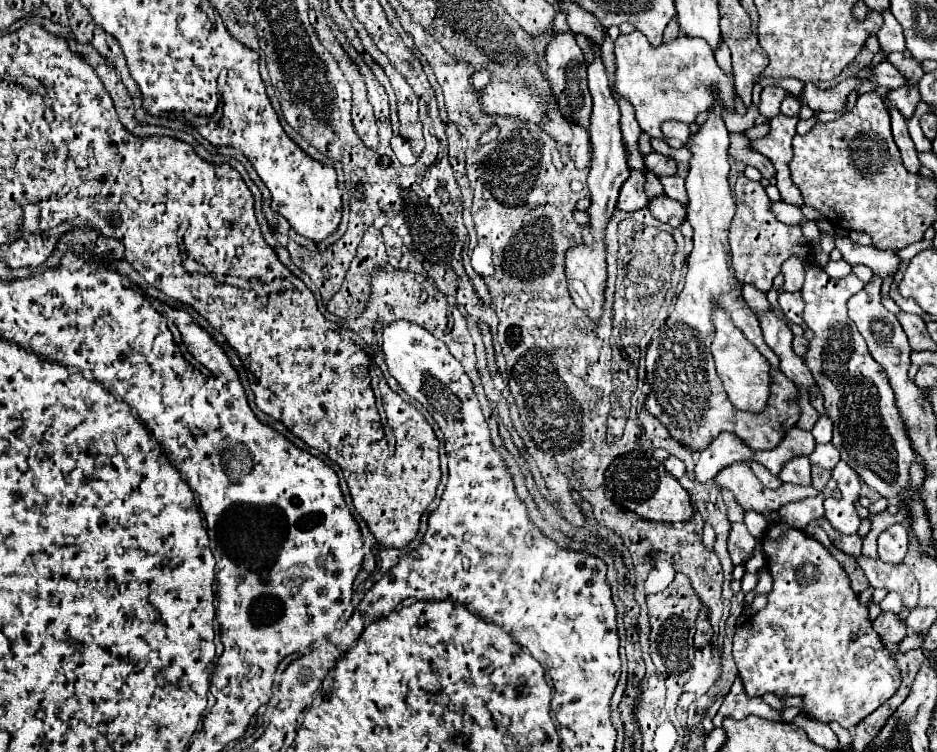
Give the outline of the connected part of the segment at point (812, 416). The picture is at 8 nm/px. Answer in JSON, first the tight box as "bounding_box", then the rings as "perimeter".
{"bounding_box":[796,391,820,431],"perimeter":[[[800,391],[800,405],[802,405],[802,417],[800,417],[800,421],[798,421],[796,427],[806,429],[806,431],[812,431],[812,427],[816,425],[820,413],[810,405],[810,399],[806,397],[804,391]]]}

